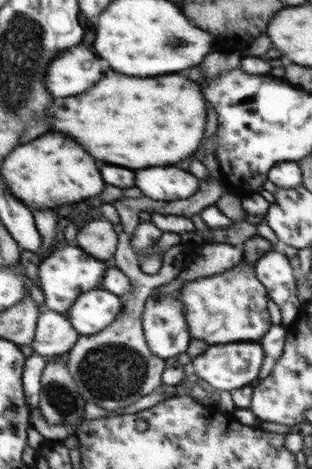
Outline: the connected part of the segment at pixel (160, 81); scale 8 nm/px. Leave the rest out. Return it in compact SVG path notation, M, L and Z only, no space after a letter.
M107 71L107 77L103 77L103 81L99 81L99 85L91 89L91 93L83 93L83 97L55 99L51 113L47 113L47 119L53 117L53 131L77 137L77 141L81 145L87 145L87 149L91 149L91 153L95 153L99 161L129 169L167 167L187 159L203 139L207 101L201 89L201 85L189 81L183 75L129 77L123 73L119 75L117 71Z

